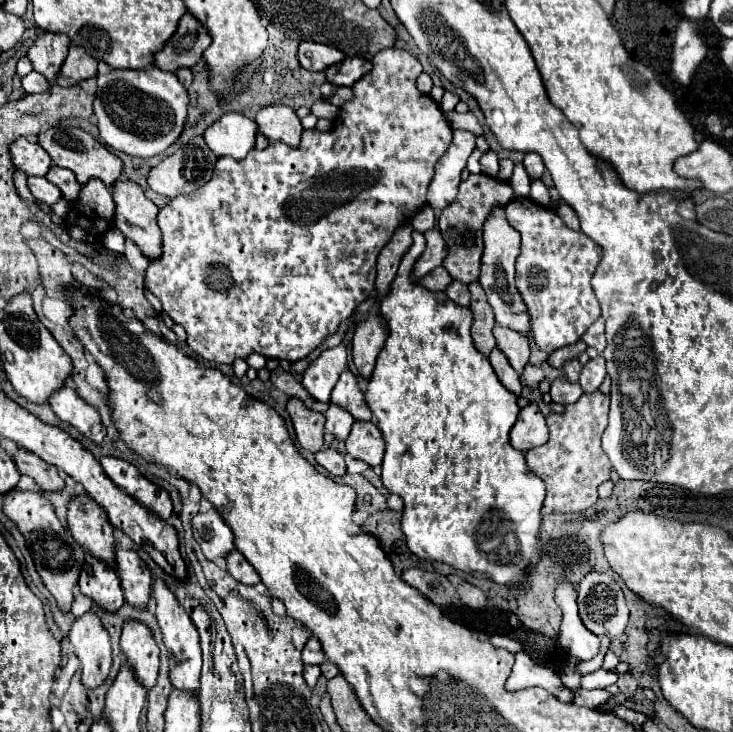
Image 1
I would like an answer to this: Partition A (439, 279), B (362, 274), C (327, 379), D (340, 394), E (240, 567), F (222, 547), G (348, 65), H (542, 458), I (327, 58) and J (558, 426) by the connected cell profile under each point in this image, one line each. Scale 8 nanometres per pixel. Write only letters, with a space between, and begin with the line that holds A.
A
B
C
D
E
F
G
H J
I

